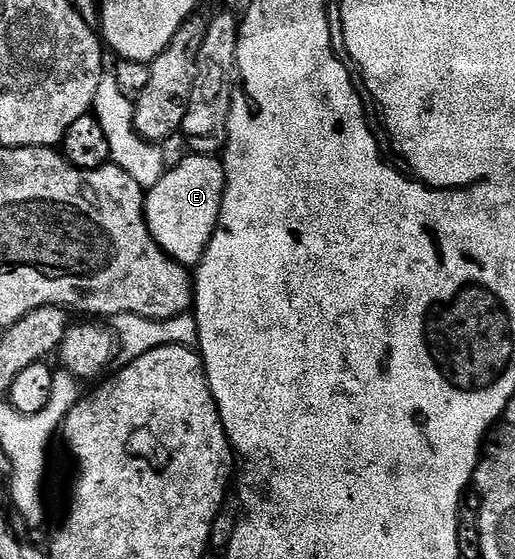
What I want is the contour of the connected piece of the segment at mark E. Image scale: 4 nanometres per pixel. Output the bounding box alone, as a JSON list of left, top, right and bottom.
[144,154,224,266]

